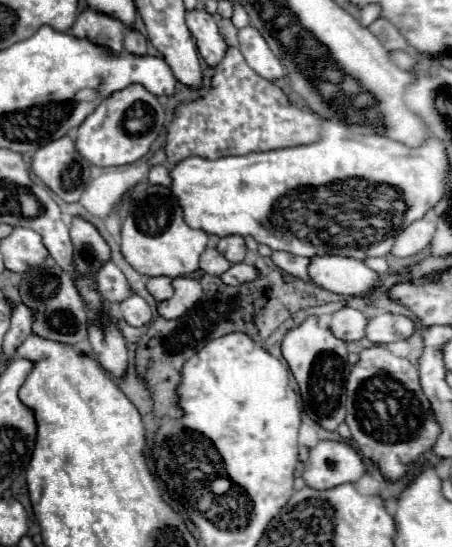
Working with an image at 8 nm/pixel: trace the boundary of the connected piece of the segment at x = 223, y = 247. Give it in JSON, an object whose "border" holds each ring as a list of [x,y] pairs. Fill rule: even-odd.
{"border":[[[224,236],[224,238],[220,238],[216,248],[230,264],[242,262],[246,256],[246,244],[244,244],[242,236]]]}

